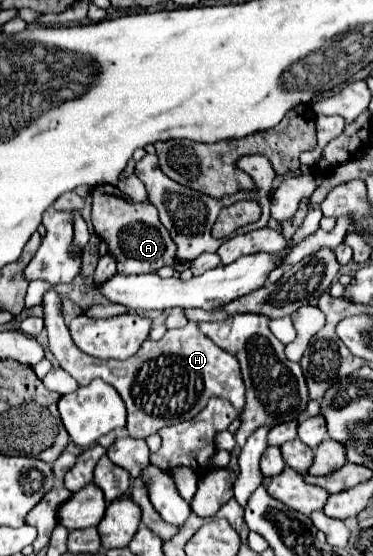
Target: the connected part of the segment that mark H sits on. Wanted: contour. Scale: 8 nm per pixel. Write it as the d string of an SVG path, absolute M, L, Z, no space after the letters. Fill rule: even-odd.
M53 289L45 293L43 309L49 331L49 349L57 357L59 367L75 377L79 385L89 385L97 377L113 385L127 405L127 431L135 439L145 439L161 427L193 419L207 405L211 395L221 395L239 409L245 405L245 385L239 361L217 347L209 337L201 335L195 321L189 321L181 329L169 329L159 341L147 339L139 353L127 361L103 361L75 347L61 317L61 297Z

